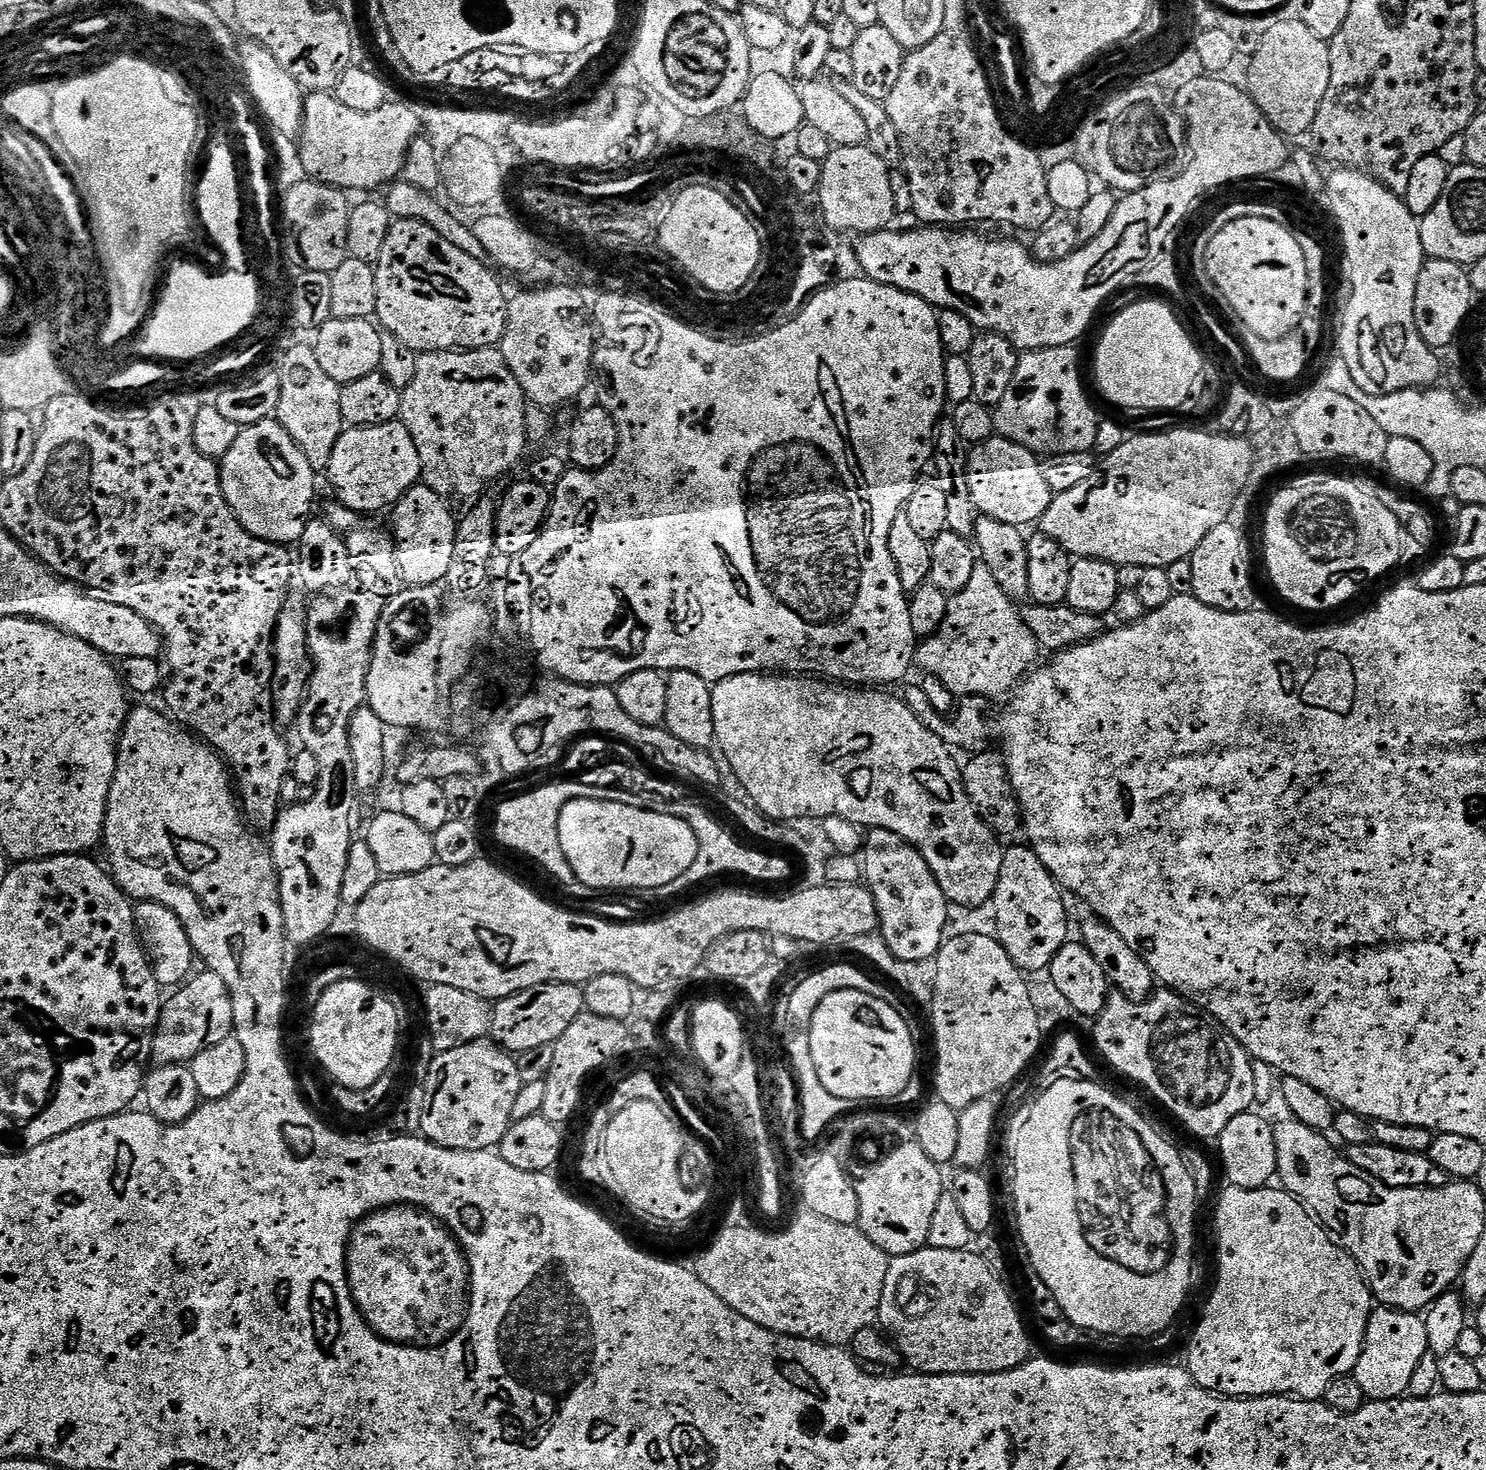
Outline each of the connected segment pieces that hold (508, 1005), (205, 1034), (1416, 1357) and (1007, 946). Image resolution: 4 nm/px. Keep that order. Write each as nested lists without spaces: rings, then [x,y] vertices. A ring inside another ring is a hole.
[[[561,980],[535,984],[495,1001],[490,1036],[500,1047],[513,1054],[534,1050],[534,1046],[553,1045],[558,1037],[566,1034],[566,1026],[570,1026],[570,1022],[574,1022],[574,1018],[578,1018],[583,1011],[584,990],[581,985],[564,984]]]
[[[204,970],[204,973],[193,975],[187,982],[179,985],[172,997],[163,1001],[160,1010],[160,1020],[156,1023],[156,1032],[152,1035],[151,1059],[160,1064],[180,1064],[190,1062],[210,1041],[215,1038],[221,1040],[233,1031],[232,999],[228,993],[226,982],[217,972]]]
[[[1377,1307],[1368,1323],[1364,1349],[1356,1363],[1354,1375],[1358,1386],[1362,1386],[1368,1400],[1401,1399],[1408,1391],[1414,1370],[1418,1370],[1418,1362],[1422,1362],[1427,1352],[1426,1326],[1417,1313]]]
[[[1016,844],[1013,848],[1005,847],[1003,849],[1004,857],[1002,866],[998,874],[996,883],[996,893],[993,894],[990,901],[990,908],[996,911],[996,929],[994,935],[1000,941],[1001,946],[1010,954],[1013,962],[1019,966],[1025,973],[1040,972],[1051,969],[1052,959],[1062,950],[1062,946],[1069,943],[1068,936],[1068,908],[1064,905],[1066,899],[1056,879],[1052,877],[1046,866],[1040,861],[1038,854],[1031,846],[1024,848]]]

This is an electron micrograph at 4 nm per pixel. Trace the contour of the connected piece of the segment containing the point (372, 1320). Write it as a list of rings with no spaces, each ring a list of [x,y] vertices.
[[[415,1206],[383,1207],[377,1211],[369,1212],[363,1220],[353,1227],[352,1236],[348,1240],[348,1285],[358,1310],[364,1316],[364,1321],[386,1340],[395,1340],[397,1342],[432,1342],[437,1338],[447,1338],[460,1328],[460,1323],[464,1320],[464,1314],[468,1311],[468,1293],[470,1291],[468,1287],[468,1259],[464,1256],[463,1248],[456,1241],[455,1236],[436,1217]]]

